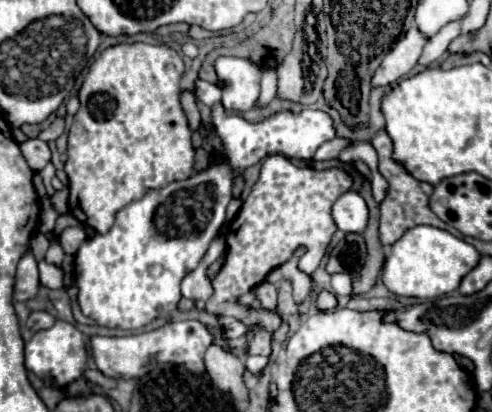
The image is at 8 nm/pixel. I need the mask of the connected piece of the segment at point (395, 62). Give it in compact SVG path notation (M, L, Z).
M408 30L404 40L400 40L382 60L378 70L372 76L372 88L378 86L392 86L400 78L404 78L418 62L422 48L426 44L426 38L416 30Z

